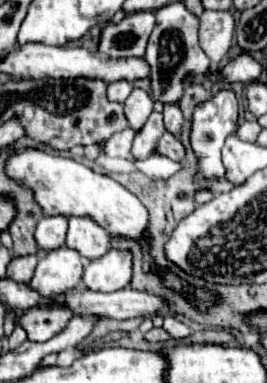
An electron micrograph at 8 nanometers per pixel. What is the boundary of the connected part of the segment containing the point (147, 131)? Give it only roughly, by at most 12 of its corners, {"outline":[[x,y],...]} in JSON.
{"outline":[[153,111],[137,131],[131,155],[155,155],[165,133],[163,113]]}

